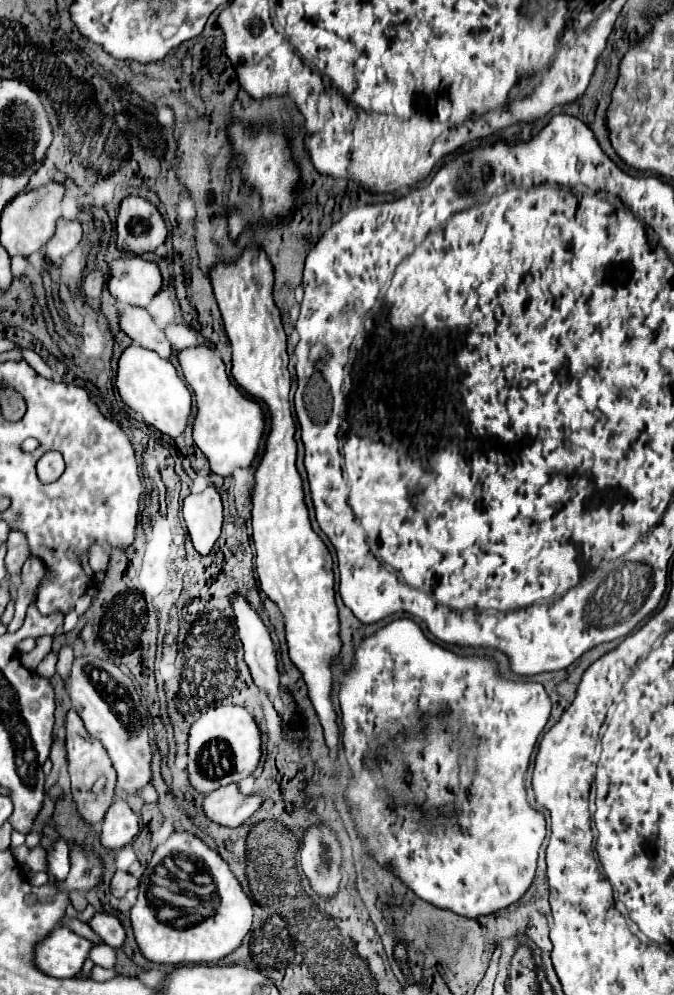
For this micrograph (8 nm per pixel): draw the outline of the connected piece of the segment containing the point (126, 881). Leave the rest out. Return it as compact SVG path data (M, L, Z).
M119 870L119 872L115 872L115 876L111 880L111 894L117 898L123 898L127 890L137 888L137 886L139 886L139 880L133 874Z

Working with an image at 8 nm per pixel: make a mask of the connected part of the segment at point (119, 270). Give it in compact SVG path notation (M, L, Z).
M139 256L129 258L117 258L109 260L109 280L107 280L109 292L115 296L119 304L131 304L131 306L147 306L163 288L163 276L155 262L145 262Z

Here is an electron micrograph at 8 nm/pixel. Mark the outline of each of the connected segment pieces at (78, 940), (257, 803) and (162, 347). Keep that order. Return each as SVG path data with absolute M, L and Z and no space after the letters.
M59 926L35 950L35 964L55 978L73 978L83 970L93 944L67 926Z
M227 784L211 792L205 802L205 816L211 818L217 824L237 828L245 820L249 820L261 806L265 798L263 796L243 796L237 784Z
M125 308L121 316L121 330L125 330L125 334L129 334L143 348L149 348L161 358L171 360L173 348L163 328L157 326L153 316L145 308Z

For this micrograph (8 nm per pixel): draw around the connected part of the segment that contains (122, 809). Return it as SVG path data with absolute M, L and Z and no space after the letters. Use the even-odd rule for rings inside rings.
M115 800L105 814L101 828L101 844L107 848L123 848L139 832L139 818L125 800Z

